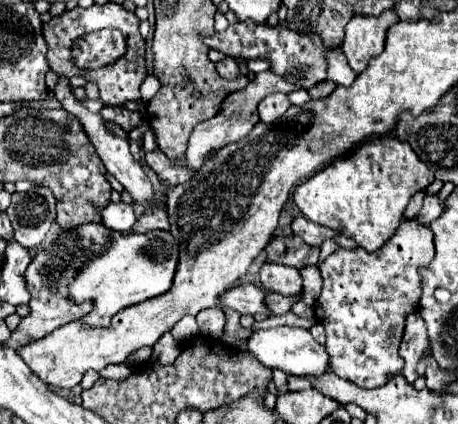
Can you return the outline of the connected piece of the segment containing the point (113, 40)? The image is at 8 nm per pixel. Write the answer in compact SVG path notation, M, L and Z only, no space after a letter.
M105 28L79 36L71 46L73 64L79 70L95 70L113 64L127 50L125 38L115 28Z

